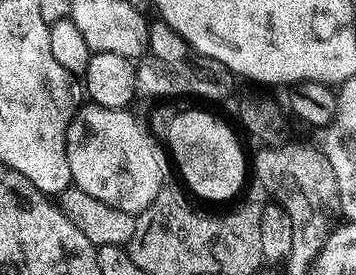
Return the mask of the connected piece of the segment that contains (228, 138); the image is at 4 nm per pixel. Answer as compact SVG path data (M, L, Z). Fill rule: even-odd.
M181 108L170 123L166 149L171 164L172 161L176 164L181 179L185 181L183 184L193 198L196 196L204 201L228 201L243 187L244 176L250 173L250 165L246 157L244 161L244 149L236 138L237 130L233 129L222 118L204 109Z

